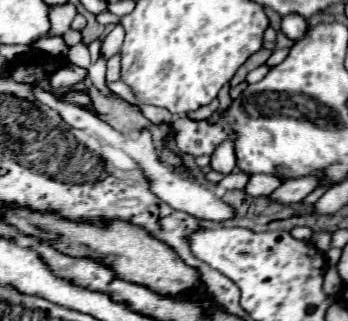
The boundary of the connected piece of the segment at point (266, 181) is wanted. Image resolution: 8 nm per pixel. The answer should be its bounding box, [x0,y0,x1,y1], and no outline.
[246,173,284,197]

